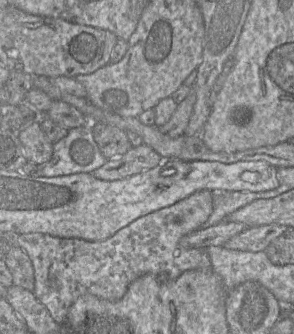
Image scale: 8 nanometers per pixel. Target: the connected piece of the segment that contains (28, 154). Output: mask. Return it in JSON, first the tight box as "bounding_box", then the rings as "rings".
{"bounding_box":[18,122,53,165],"rings":[[[33,122],[18,132],[22,150],[28,162],[44,165],[53,153],[53,144],[47,139],[39,122]]]}

